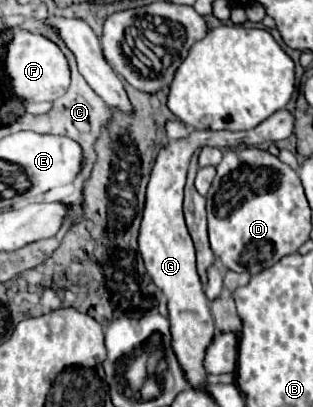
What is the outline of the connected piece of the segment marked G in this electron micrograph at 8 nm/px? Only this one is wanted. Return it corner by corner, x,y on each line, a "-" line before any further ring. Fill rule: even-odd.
285,109
273,113
263,123
259,123
255,129
249,131
189,131
187,137
167,143
159,149
157,161
151,169
151,177
145,191
145,209
143,219
139,227
139,253
143,257
147,275
153,279
153,283
165,293
167,297
167,309
169,309
169,325
171,325
171,345
177,355
177,361
193,389
207,391
207,371
203,367
205,351
211,345
215,337
215,325
213,317
209,313
209,303
203,293
203,285
195,271
195,249
193,241
189,237
189,231
185,229
183,219
183,187
187,177
189,159
195,153
197,147
213,145
213,147
241,147
241,145
259,145
265,141
281,141
293,135
293,115

